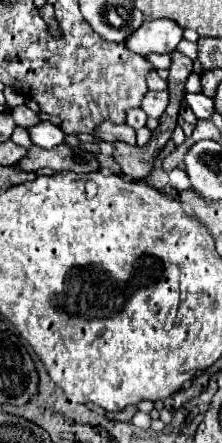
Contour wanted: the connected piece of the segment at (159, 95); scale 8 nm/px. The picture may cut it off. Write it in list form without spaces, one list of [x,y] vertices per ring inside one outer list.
[[[146,92],[142,98],[140,108],[150,116],[150,118],[160,118],[164,108],[168,106],[168,92]]]

